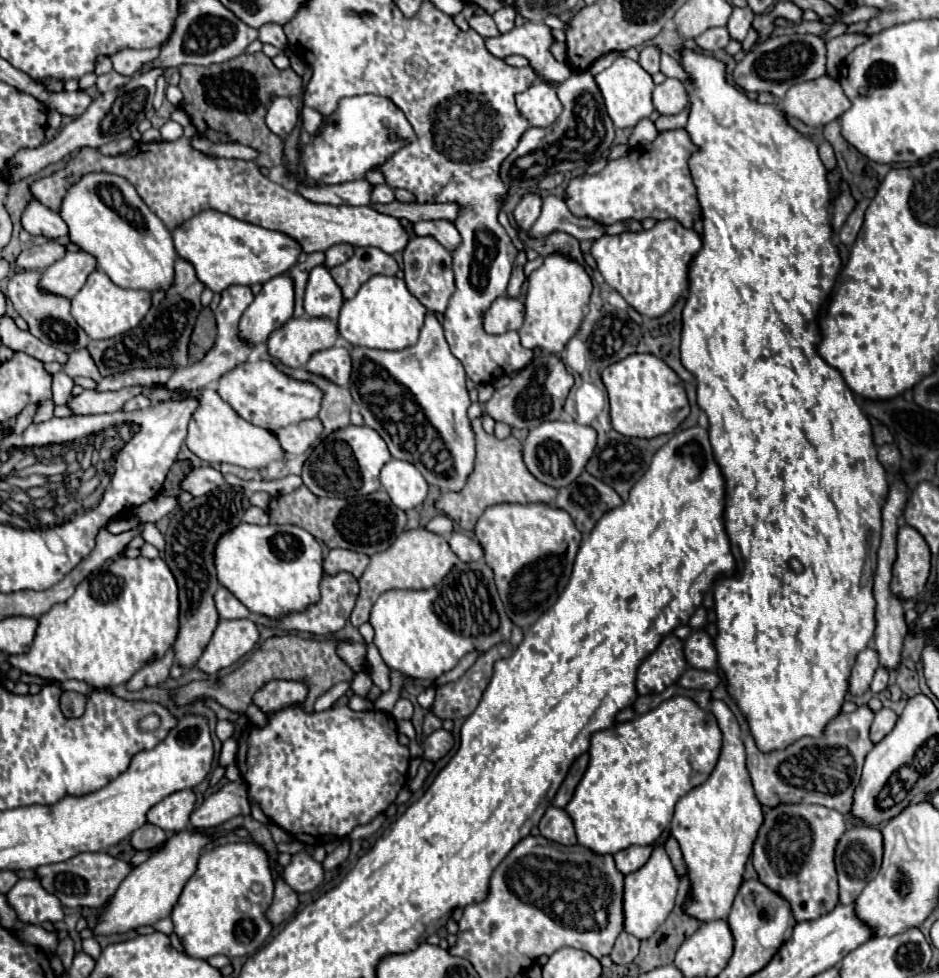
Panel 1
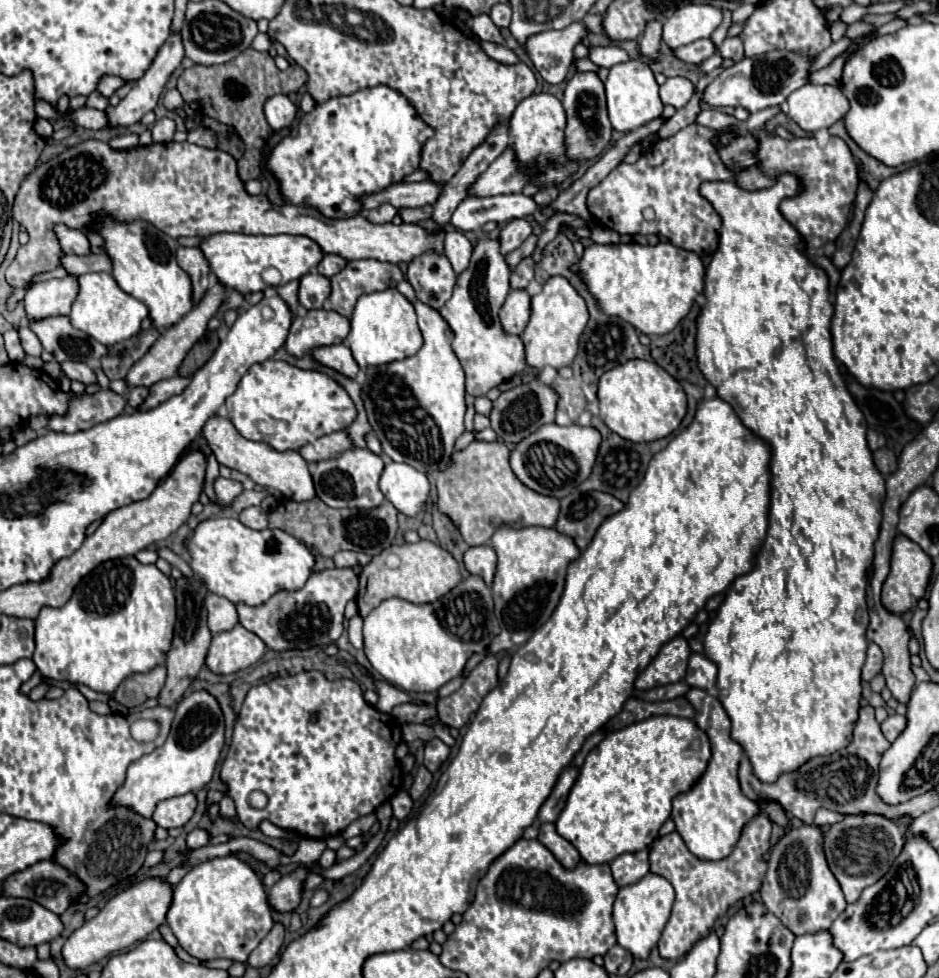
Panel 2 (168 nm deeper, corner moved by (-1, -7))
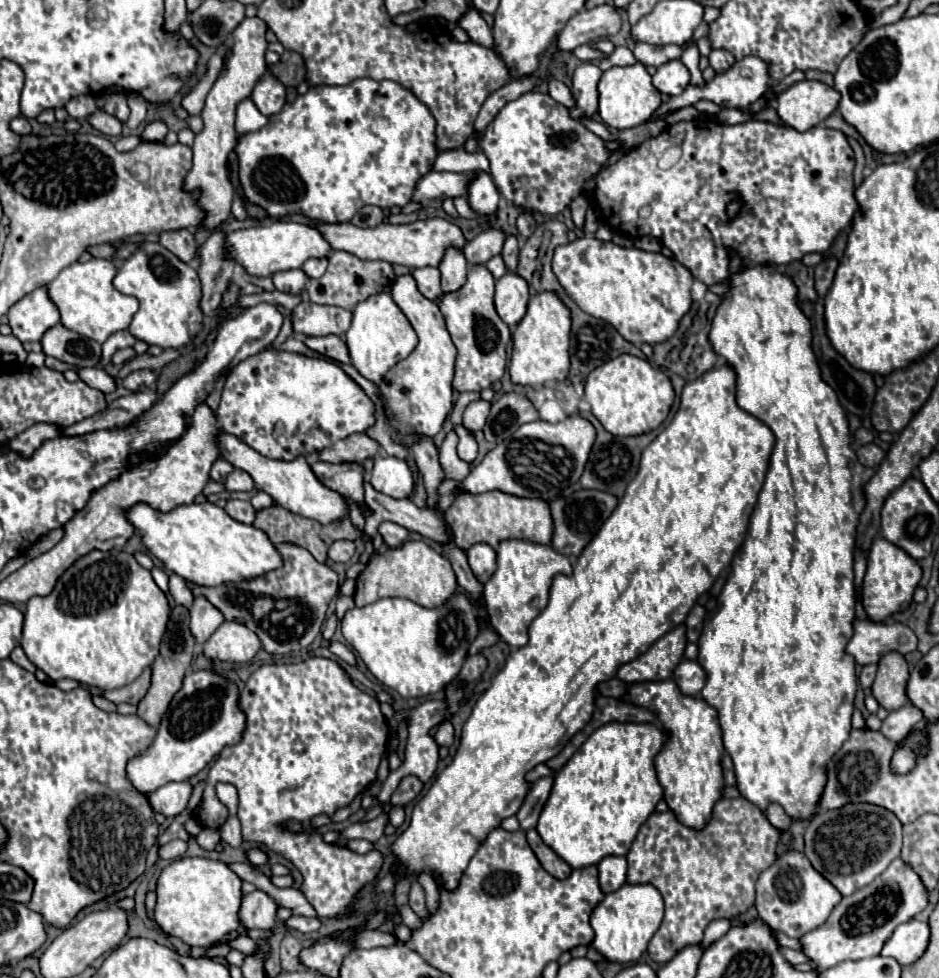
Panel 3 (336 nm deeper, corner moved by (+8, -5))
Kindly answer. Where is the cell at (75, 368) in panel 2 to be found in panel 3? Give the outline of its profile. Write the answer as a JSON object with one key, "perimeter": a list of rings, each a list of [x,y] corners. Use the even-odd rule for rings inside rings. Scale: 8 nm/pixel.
{"perimeter":[[[85,368],[85,370],[79,370],[79,378],[83,382],[87,382],[91,388],[101,390],[103,394],[111,394],[117,388],[117,380],[113,376],[109,376],[103,368]]]}

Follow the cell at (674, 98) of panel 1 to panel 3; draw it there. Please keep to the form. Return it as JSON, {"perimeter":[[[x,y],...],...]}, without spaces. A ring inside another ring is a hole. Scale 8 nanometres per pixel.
{"perimeter":[[[669,60],[657,68],[657,72],[653,76],[653,86],[663,94],[677,96],[687,88],[689,80],[691,80],[691,74],[681,64],[681,60]]]}

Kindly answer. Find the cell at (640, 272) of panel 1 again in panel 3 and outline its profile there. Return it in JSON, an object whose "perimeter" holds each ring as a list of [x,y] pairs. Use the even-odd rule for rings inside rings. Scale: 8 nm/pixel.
{"perimeter":[[[591,234],[565,246],[557,246],[553,254],[553,272],[567,296],[573,298],[583,312],[609,322],[631,344],[659,344],[669,340],[675,334],[681,318],[691,308],[693,276],[677,260],[637,248],[621,248],[613,242],[597,240]]]}

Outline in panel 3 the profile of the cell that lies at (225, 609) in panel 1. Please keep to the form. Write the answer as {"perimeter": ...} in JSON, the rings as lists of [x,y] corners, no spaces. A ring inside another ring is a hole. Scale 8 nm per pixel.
{"perimeter":[[[203,596],[195,598],[191,606],[189,630],[195,636],[197,644],[203,644],[223,622],[225,618],[221,616],[221,612],[217,612],[217,608],[213,608],[213,604],[209,604]]]}

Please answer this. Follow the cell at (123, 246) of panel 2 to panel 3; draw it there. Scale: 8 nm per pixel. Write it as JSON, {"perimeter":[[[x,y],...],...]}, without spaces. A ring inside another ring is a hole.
{"perimeter":[[[145,242],[137,254],[127,258],[115,280],[115,288],[139,300],[139,310],[133,316],[129,332],[147,344],[167,348],[183,348],[203,330],[205,316],[201,312],[201,280],[197,268],[173,256],[159,242]]]}

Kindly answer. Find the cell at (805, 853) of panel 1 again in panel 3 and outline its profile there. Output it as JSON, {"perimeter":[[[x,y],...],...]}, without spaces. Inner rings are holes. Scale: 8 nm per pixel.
{"perimeter":[[[787,852],[785,856],[779,856],[777,862],[761,872],[757,880],[755,908],[761,920],[769,928],[785,932],[791,938],[801,938],[803,934],[819,928],[839,900],[841,894],[837,888],[833,888],[833,884],[829,884],[829,880],[825,880],[819,872],[813,872],[813,866],[801,852]]]}

